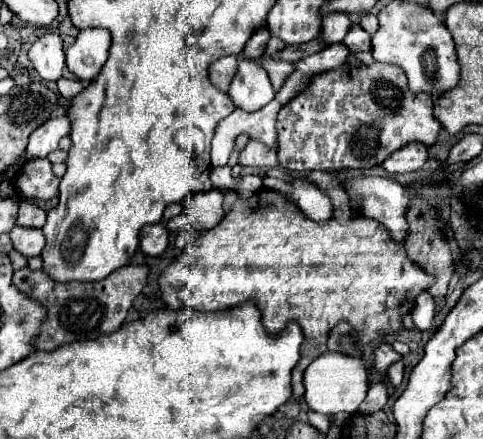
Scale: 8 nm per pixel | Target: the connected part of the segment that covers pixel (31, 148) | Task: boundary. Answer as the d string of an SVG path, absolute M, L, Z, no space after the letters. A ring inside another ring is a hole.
M67 112L61 114L61 116L53 116L53 118L45 120L29 136L27 160L31 160L31 158L45 158L49 152L57 150L59 140L63 136L69 136L69 134L71 134L71 118L69 118Z

